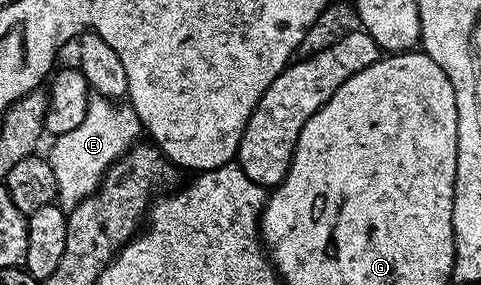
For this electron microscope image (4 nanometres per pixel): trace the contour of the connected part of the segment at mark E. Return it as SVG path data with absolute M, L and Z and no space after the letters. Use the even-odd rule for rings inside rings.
M98 94L89 96L86 116L73 130L56 137L46 160L54 171L57 188L57 204L69 213L84 198L95 193L104 172L139 140L143 126L137 113L126 103L115 103L109 97Z

